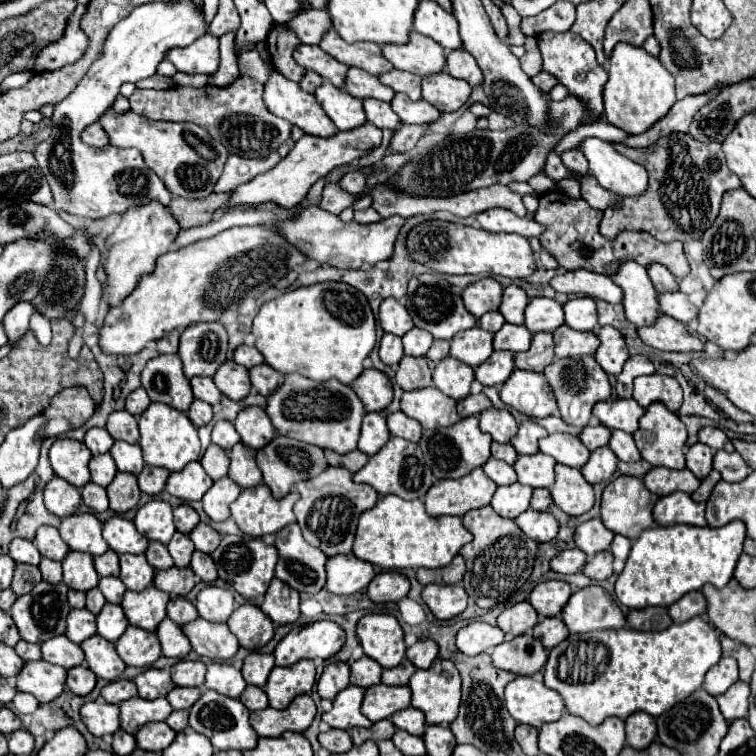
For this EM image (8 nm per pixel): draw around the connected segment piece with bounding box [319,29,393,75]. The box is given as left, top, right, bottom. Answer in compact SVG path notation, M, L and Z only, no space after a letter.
M331 29L323 37L319 47L323 51L327 51L331 57L339 59L341 63L365 69L371 75L381 75L381 73L387 73L393 69L393 65L383 57L379 45L375 45L375 43L345 43L335 33L335 29Z

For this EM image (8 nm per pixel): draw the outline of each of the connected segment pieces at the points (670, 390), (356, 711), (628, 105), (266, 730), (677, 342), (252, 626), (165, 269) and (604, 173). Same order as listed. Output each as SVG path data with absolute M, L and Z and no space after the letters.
M653 373L653 375L645 375L645 377L635 379L633 399L643 407L659 401L669 411L677 413L683 403L683 391L675 379Z
M349 685L333 699L333 709L325 713L321 719L333 729L349 729L349 727L371 727L373 723L361 713L365 689Z
M615 47L611 55L609 81L603 91L605 99L605 117L611 125L623 129L629 135L645 133L653 123L663 119L673 107L675 99L675 79L661 65L659 59L647 55L643 47Z
M299 695L287 709L263 709L253 711L249 717L251 727L257 731L259 737L277 737L285 731L303 733L315 717L315 703L309 695Z
M659 315L655 327L639 327L639 337L659 351L703 351L701 339L691 335L683 323L667 315Z
M245 603L233 611L233 615L227 621L231 633L239 639L239 645L245 649L261 649L273 639L275 625L257 605Z
M275 225L231 227L211 239L195 241L159 257L151 275L143 277L133 295L119 307L111 307L101 329L101 349L107 353L133 355L147 341L157 341L173 329L193 323L219 321L227 309L237 309L243 297L261 295L307 257L287 243Z
M589 137L579 145L579 149L585 153L589 171L597 177L601 187L623 197L637 197L647 191L647 169L617 153L611 143Z

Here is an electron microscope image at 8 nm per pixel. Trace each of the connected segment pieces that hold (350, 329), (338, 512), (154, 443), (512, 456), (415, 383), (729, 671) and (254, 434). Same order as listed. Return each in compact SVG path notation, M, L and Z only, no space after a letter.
M317 283L263 303L255 321L255 347L275 371L299 373L315 381L339 379L349 385L363 371L363 359L375 347L375 317L361 291L347 283Z
M327 467L321 475L295 483L295 489L301 495L301 499L295 503L301 533L307 543L321 549L327 557L351 551L359 515L377 503L377 491L371 485L355 483L351 477L353 475L345 467Z
M151 403L143 415L139 415L139 445L143 449L143 459L147 465L165 467L169 471L179 471L191 461L197 461L201 455L201 443L197 437L197 427L189 421L189 417L173 407L163 403Z
M493 443L491 453L493 453L495 459L505 461L507 465L513 465L517 461L517 451L509 443Z
M403 357L397 375L395 375L397 385L403 391L413 391L413 389L423 389L431 385L431 369L427 365L425 357Z
M723 657L715 667L711 667L705 675L705 681L703 681L703 689L717 697L721 693L725 693L735 681L737 681L737 663L733 657Z
M245 407L243 411L239 411L235 429L241 435L241 441L253 449L261 449L277 437L275 427L261 407Z

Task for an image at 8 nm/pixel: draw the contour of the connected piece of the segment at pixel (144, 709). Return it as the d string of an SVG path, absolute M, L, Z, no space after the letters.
M133 697L123 701L119 707L121 707L121 729L125 729L131 735L135 735L139 727L143 727L145 723L165 721L173 711L173 707L165 697L155 701Z

